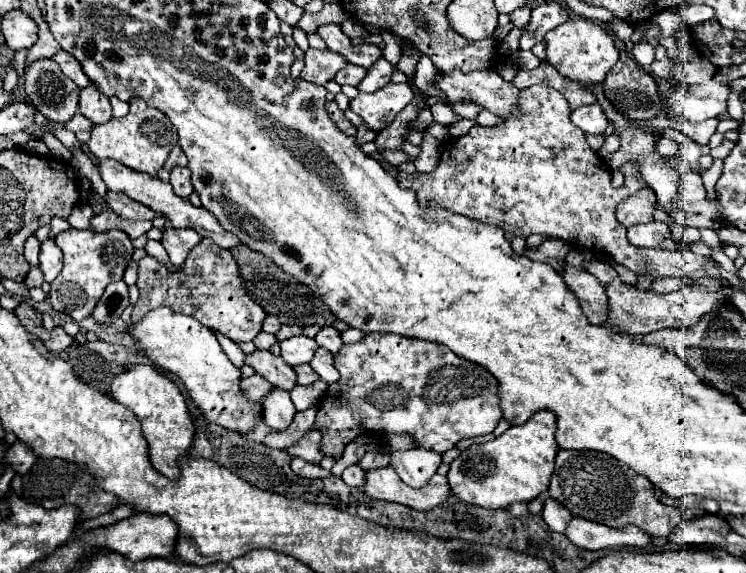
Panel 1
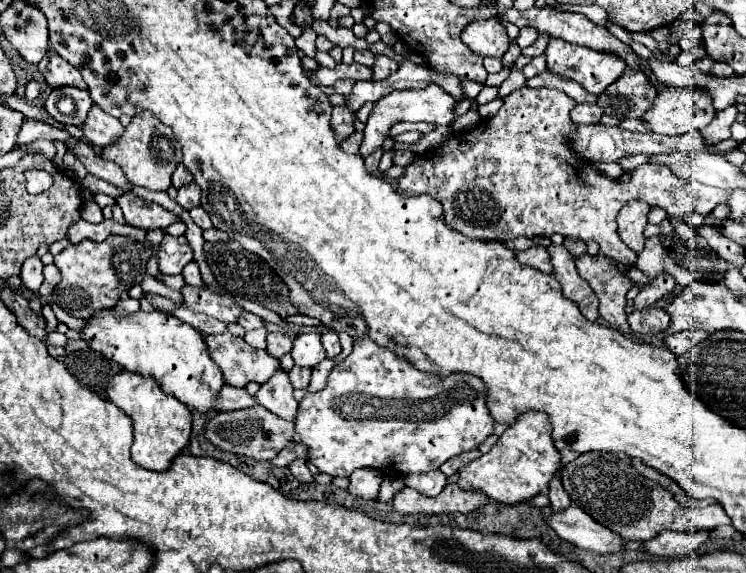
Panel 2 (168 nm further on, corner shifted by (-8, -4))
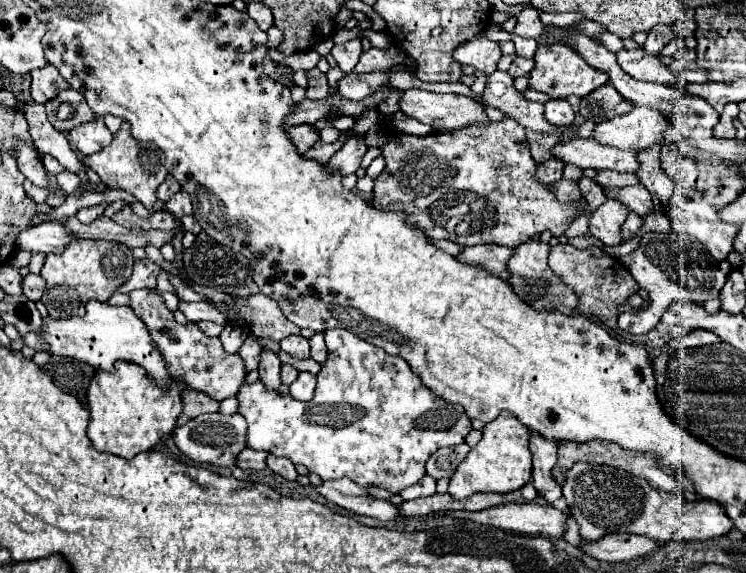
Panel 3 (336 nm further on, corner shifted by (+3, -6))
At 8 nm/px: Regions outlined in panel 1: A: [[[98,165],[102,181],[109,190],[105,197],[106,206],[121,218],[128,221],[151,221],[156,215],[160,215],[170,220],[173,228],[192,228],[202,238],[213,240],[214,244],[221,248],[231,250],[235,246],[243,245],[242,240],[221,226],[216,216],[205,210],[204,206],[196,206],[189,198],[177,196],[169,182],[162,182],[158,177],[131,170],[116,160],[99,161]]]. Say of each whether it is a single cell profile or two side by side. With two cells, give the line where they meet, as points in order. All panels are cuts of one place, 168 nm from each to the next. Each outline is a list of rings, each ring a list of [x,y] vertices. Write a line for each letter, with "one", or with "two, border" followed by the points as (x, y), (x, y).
A: two, border (109, 191), (125, 193), (129, 197), (147, 205), (156, 214)

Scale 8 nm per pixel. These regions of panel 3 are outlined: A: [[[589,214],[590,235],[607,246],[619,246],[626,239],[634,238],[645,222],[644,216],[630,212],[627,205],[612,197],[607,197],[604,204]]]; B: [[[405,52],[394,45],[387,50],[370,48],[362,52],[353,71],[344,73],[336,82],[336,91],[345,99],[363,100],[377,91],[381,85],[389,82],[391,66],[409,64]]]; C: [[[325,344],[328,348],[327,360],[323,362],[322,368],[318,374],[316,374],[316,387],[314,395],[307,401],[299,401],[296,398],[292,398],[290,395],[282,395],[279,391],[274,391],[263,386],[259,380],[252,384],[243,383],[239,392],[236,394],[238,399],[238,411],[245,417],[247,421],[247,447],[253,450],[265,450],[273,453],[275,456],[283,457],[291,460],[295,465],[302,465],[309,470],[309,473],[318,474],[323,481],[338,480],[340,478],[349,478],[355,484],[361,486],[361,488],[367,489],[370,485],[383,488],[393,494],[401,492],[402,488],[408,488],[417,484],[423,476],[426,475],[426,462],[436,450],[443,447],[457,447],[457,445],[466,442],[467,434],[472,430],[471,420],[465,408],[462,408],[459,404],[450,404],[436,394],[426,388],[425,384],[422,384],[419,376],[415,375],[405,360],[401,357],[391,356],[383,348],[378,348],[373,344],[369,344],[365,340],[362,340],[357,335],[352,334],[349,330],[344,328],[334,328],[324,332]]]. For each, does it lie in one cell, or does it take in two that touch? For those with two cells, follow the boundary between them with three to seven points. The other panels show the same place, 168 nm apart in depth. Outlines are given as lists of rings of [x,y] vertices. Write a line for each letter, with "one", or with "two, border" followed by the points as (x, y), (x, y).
A: two, border (630, 212), (621, 227), (621, 235), (625, 239)
B: two, border (388, 70), (360, 73), (352, 71)
C: one

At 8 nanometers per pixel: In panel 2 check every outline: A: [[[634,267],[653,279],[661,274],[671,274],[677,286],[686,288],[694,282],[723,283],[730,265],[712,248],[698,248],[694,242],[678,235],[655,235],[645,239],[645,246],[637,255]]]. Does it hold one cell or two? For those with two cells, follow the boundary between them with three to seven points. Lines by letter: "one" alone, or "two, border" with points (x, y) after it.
A: one

